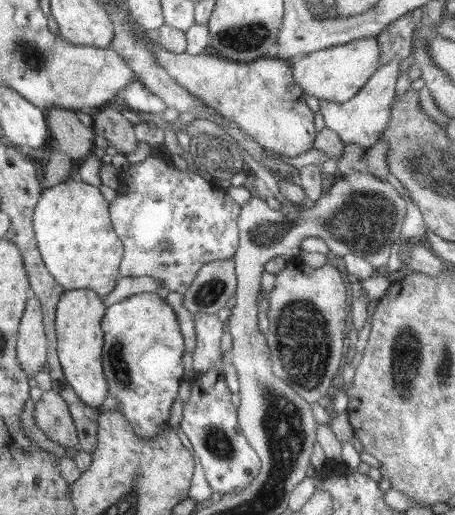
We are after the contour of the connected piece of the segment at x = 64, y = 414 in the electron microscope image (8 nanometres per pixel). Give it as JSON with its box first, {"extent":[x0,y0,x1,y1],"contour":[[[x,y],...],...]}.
{"extent":[34,391,79,447],"contour":[[[45,391],[35,403],[34,422],[46,437],[64,447],[77,447],[79,439],[69,408],[62,395]]]}

